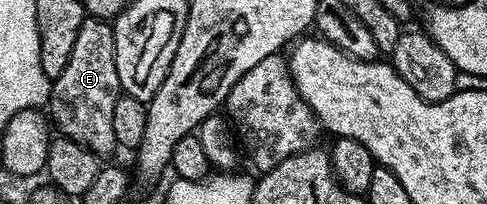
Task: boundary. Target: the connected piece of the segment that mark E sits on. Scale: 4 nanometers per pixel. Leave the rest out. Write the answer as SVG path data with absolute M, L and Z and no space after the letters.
M85 18L82 30L74 41L74 51L66 70L52 81L52 92L46 105L51 123L58 129L61 137L86 146L96 156L107 158L118 145L114 138L114 102L122 94L118 82L118 66L114 62L114 30L106 20Z

